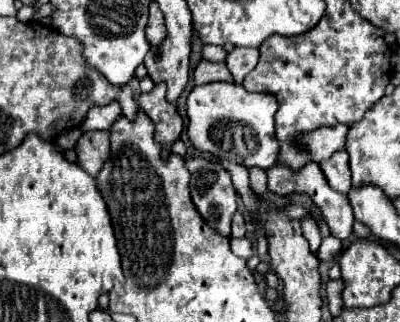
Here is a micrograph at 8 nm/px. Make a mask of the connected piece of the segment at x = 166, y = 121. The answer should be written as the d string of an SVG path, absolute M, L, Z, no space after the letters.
M157 84L149 94L141 94L139 108L153 120L155 124L155 140L163 146L163 154L171 154L171 146L181 138L183 118L179 116L173 104L165 100L165 86Z

